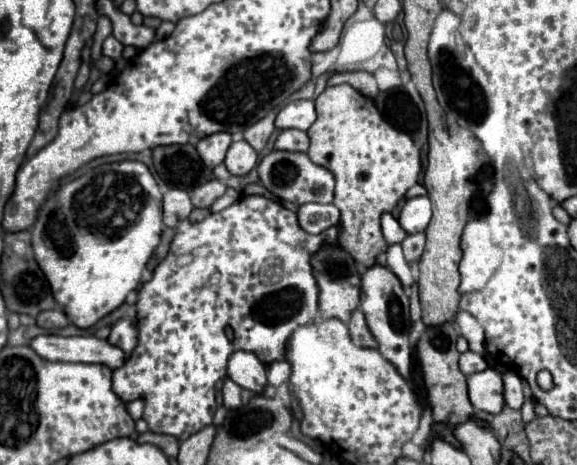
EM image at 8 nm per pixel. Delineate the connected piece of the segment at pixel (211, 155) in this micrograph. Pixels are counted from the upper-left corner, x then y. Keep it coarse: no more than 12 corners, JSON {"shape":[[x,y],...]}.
{"shape":[[217,132],[197,142],[207,168],[223,164],[233,144],[229,132]]}

